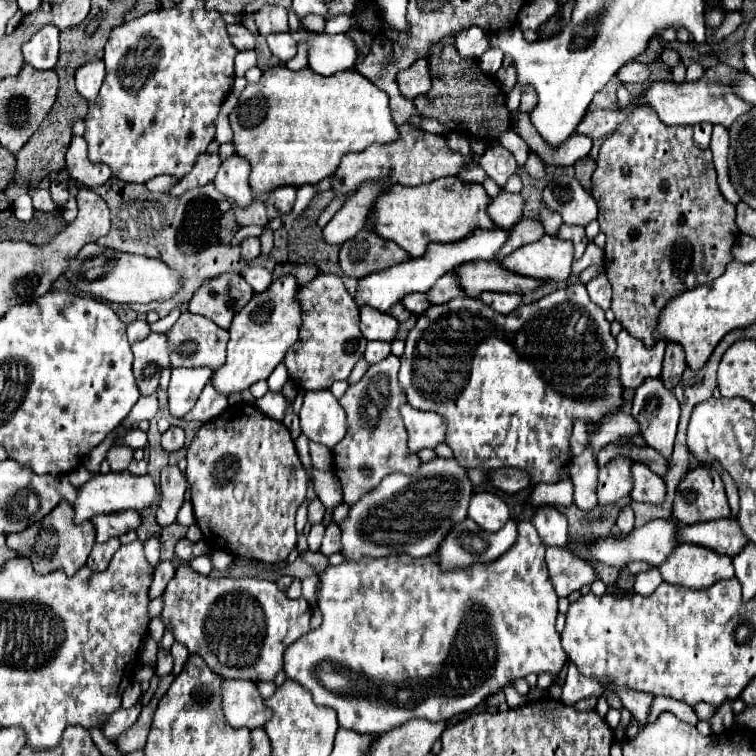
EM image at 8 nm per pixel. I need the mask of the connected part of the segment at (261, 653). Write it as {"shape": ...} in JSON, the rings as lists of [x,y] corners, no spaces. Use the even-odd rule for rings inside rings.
{"shape":[[[180,564],[164,592],[164,624],[174,626],[174,640],[184,644],[190,654],[198,654],[222,678],[244,678],[252,682],[274,680],[282,670],[284,650],[310,630],[310,604],[304,598],[290,600],[274,582],[258,578],[212,578]]]}

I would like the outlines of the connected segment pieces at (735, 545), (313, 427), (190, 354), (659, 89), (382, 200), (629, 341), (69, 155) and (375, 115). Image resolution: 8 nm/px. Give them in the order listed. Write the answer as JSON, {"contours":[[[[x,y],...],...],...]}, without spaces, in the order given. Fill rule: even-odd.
{"contours":[[[[734,518],[710,520],[692,526],[680,524],[680,528],[676,530],[676,540],[680,540],[678,544],[700,544],[726,556],[736,556],[736,552],[742,550],[744,544],[748,544],[748,538]]],[[[330,390],[306,392],[300,410],[300,428],[312,442],[334,448],[346,436],[346,412]]],[[[182,312],[166,336],[168,336],[168,346],[170,346],[170,366],[172,368],[178,368],[178,366],[210,366],[212,370],[216,370],[220,364],[224,364],[228,330],[222,330],[220,326],[212,324],[212,320],[208,320],[204,316]]],[[[718,64],[714,68],[708,68],[698,82],[684,82],[684,84],[676,84],[668,80],[650,82],[650,86],[640,94],[640,98],[644,98],[642,102],[644,106],[652,108],[658,114],[658,118],[670,126],[688,126],[688,124],[700,124],[700,122],[730,126],[738,116],[742,116],[752,108],[748,102],[732,94],[728,84],[732,76],[738,76],[738,70],[726,64]]],[[[440,178],[420,186],[402,186],[396,184],[390,190],[382,192],[376,202],[376,228],[374,232],[386,240],[396,242],[404,248],[410,258],[420,258],[426,254],[432,242],[452,244],[464,240],[476,228],[488,230],[496,228],[490,220],[486,208],[490,204],[490,196],[486,194],[482,184],[466,184],[460,178]]],[[[628,332],[616,336],[616,360],[620,364],[620,384],[624,388],[638,388],[646,378],[658,378],[662,368],[662,354],[667,343],[658,341],[652,348],[646,348]]],[[[82,136],[72,138],[72,144],[66,152],[66,170],[72,180],[88,188],[98,188],[112,178],[112,170],[108,166],[92,164],[88,160],[88,148]]],[[[278,64],[262,72],[260,82],[248,84],[238,100],[238,106],[230,114],[230,124],[234,130],[234,150],[238,156],[246,158],[252,166],[250,188],[256,194],[272,192],[276,186],[304,186],[316,184],[322,178],[332,176],[340,158],[348,152],[364,152],[372,144],[388,144],[398,138],[396,124],[392,124],[388,94],[380,92],[368,78],[360,76],[356,70],[336,72],[332,76],[320,76],[310,68],[298,72],[288,70]]]]}

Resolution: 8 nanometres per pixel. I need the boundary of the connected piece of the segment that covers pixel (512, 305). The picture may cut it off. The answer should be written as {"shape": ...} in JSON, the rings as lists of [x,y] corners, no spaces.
{"shape":[[[484,292],[478,296],[480,300],[484,300],[484,304],[488,304],[492,310],[500,312],[500,314],[510,314],[516,308],[520,308],[524,304],[522,296],[516,294],[500,294],[500,292]]]}

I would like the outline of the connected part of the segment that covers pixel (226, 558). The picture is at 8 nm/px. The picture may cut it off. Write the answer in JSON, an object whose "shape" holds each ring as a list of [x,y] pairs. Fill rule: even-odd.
{"shape":[[[224,550],[212,552],[212,564],[214,564],[214,568],[218,568],[218,570],[228,568],[228,564],[230,564],[232,560],[234,560],[234,556],[232,556],[230,552],[224,552]]]}

